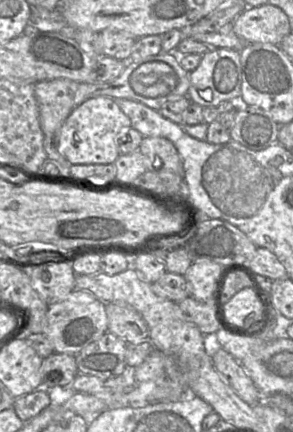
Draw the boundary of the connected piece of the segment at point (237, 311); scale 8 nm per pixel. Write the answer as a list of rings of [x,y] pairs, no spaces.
[[[243,288],[224,303],[224,314],[228,322],[248,328],[261,319],[262,304],[252,288]]]

